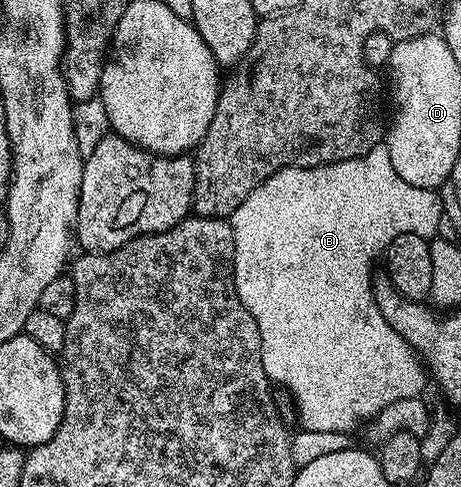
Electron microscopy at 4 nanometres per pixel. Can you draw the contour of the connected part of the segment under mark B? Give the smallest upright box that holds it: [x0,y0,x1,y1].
[229,142,444,432]

